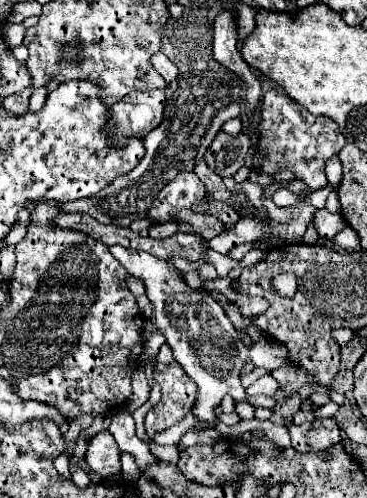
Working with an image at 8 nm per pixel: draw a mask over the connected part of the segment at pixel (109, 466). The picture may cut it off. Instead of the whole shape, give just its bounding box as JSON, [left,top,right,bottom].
[85,430,121,478]

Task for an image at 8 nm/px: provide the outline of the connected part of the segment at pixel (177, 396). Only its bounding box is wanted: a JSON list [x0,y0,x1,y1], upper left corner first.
[145,362,197,438]

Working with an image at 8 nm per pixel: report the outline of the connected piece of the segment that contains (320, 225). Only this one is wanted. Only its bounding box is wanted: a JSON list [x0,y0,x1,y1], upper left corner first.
[311,208,345,238]

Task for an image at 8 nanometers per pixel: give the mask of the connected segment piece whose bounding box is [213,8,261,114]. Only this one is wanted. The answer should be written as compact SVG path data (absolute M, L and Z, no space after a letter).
M223 8L217 14L213 26L215 26L213 58L247 82L247 112L251 114L261 96L261 82L237 50L237 16L233 16L233 8Z

